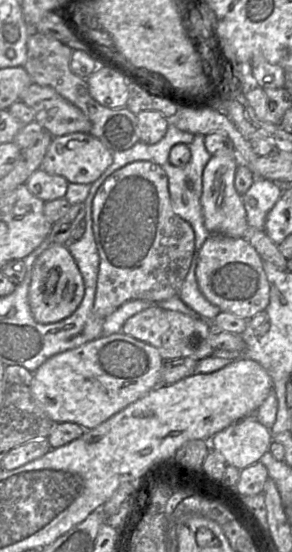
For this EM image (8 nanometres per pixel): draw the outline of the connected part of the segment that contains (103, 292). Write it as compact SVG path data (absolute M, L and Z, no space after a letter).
M134 161L112 173L92 202L92 229L100 264L93 310L105 319L130 300L178 297L194 252L194 232L172 209L168 177L161 166Z

